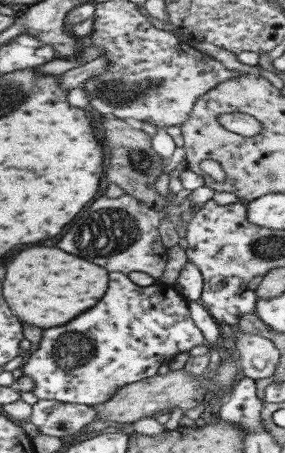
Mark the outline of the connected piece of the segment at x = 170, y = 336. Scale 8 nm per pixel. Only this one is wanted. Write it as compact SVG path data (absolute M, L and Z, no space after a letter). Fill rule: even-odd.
M120 272L109 274L109 286L105 294L91 310L85 310L79 314L79 318L73 318L67 322L67 326L43 330L37 344L37 349L26 356L18 370L20 375L27 375L35 382L31 393L39 400L91 407L109 400L121 386L157 375L157 369L171 363L175 354L187 352L193 346L207 347L205 337L191 320L187 300L174 288L157 282L144 288L139 287Z

